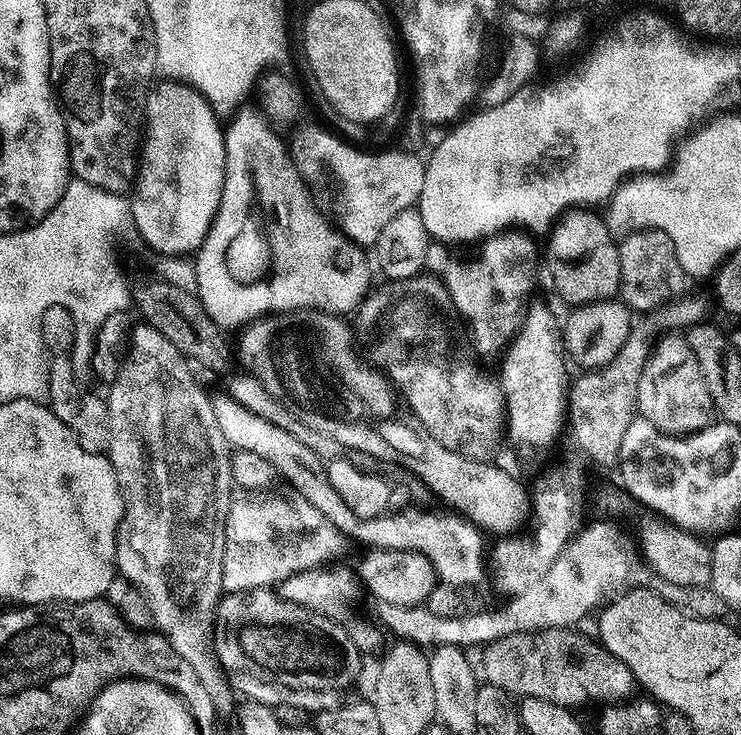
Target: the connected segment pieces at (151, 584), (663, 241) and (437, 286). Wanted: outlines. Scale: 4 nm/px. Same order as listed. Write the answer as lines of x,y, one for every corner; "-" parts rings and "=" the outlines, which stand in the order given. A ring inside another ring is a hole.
143,322
137,325
131,329
126,355
109,387
112,389
106,392
110,418
110,442
106,455
114,466
124,499
124,513
116,530
116,566
119,575
142,593
152,612
151,623
174,646
174,650
194,666
194,674
198,674
202,686
210,693
217,713
221,717
231,717
238,697
232,691
213,643
216,607
220,605
224,592
222,558
226,520
234,499
231,466
224,456
220,457
222,437
216,429
212,400
196,385
184,353
154,326
=
656,228
629,232
619,241
618,247
620,249
619,295
633,313
651,314
685,295
686,277
678,262
678,254
674,254
674,242
670,242
670,238
666,238
664,232
=
428,274
392,282
387,286
389,288
381,292
373,291
358,309
360,324
372,335
372,344
380,355
379,367
383,375
390,381
399,399
408,403
415,423
425,428
438,442
442,442
442,446
469,456
471,460
488,460
491,452
499,446
502,429
506,424
504,392
495,379
479,380
475,370
466,361
456,357
452,332
448,329
448,316
444,313
444,304
446,308
448,300
447,288
439,279

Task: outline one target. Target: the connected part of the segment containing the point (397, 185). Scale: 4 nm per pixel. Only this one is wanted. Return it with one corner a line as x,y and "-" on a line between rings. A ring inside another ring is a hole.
304,124
290,139
290,155
317,208
330,216
332,212
335,227
352,243
374,246
386,230
386,222
419,201
425,161
399,150
363,152
355,146
335,131

